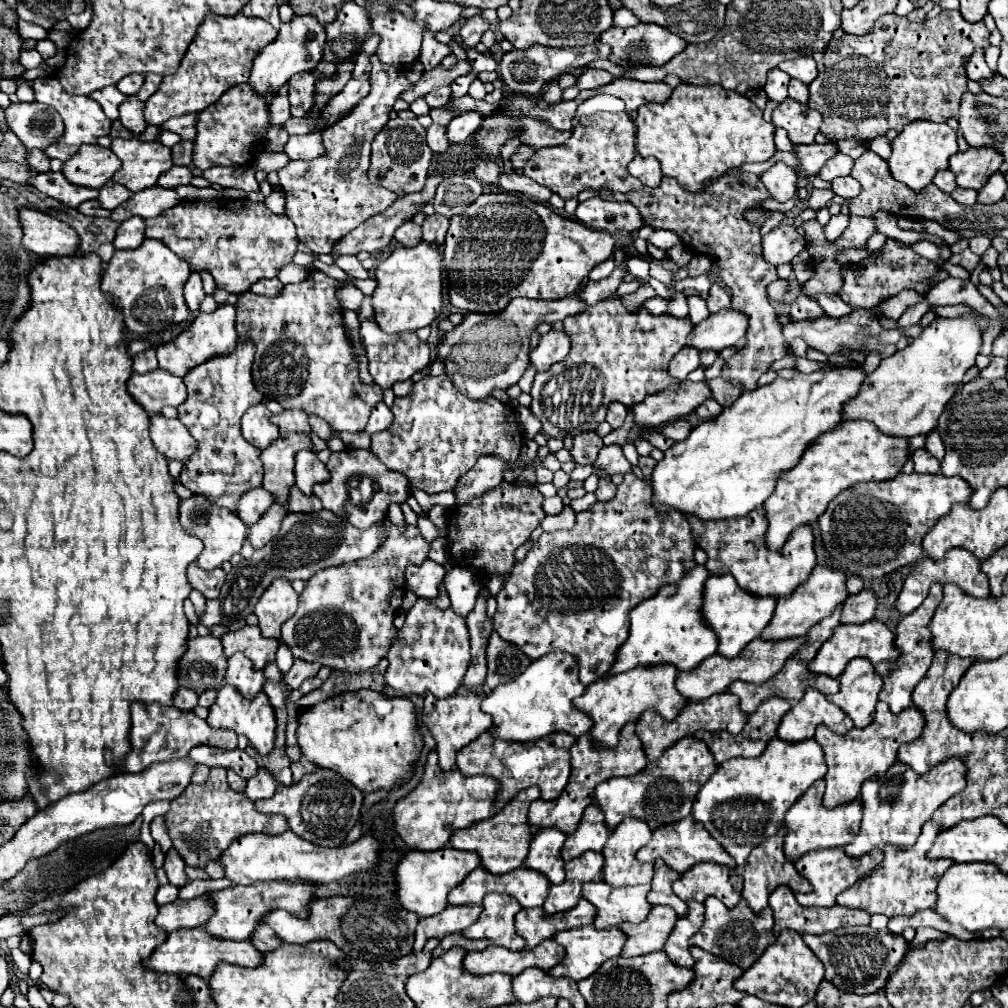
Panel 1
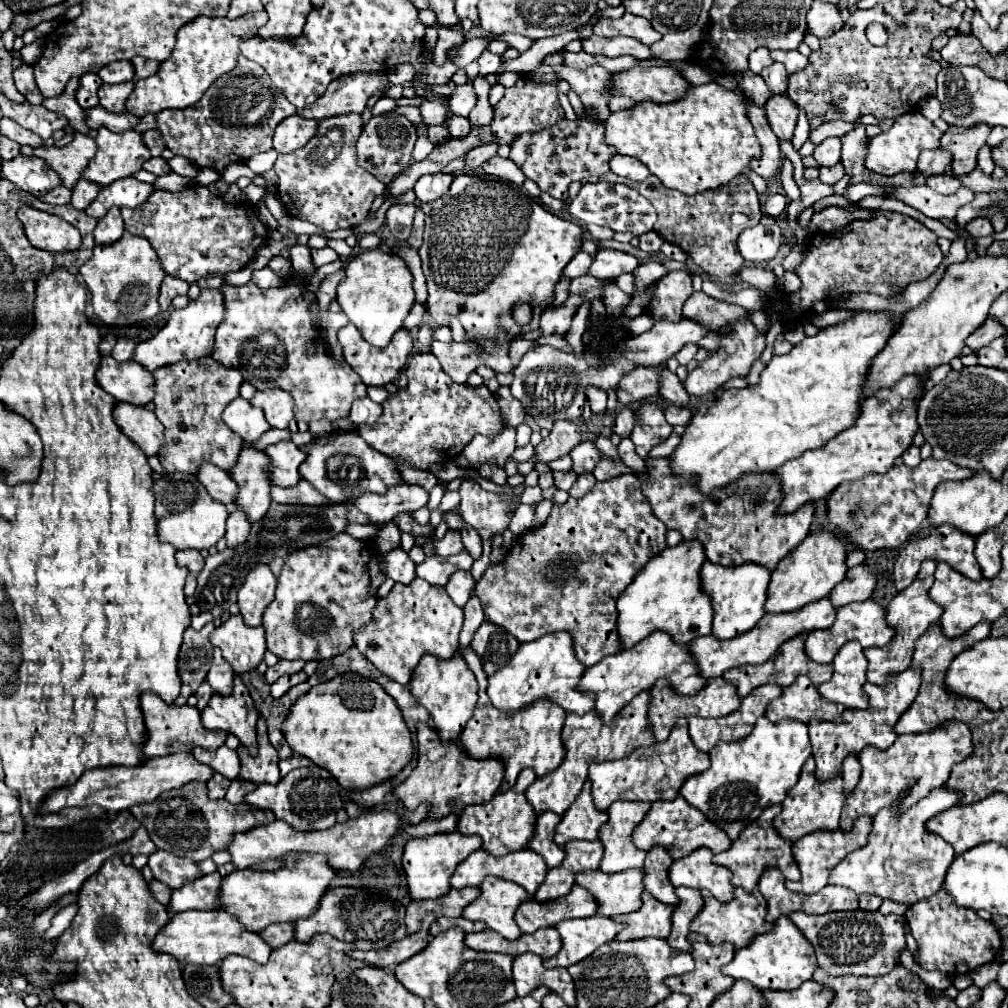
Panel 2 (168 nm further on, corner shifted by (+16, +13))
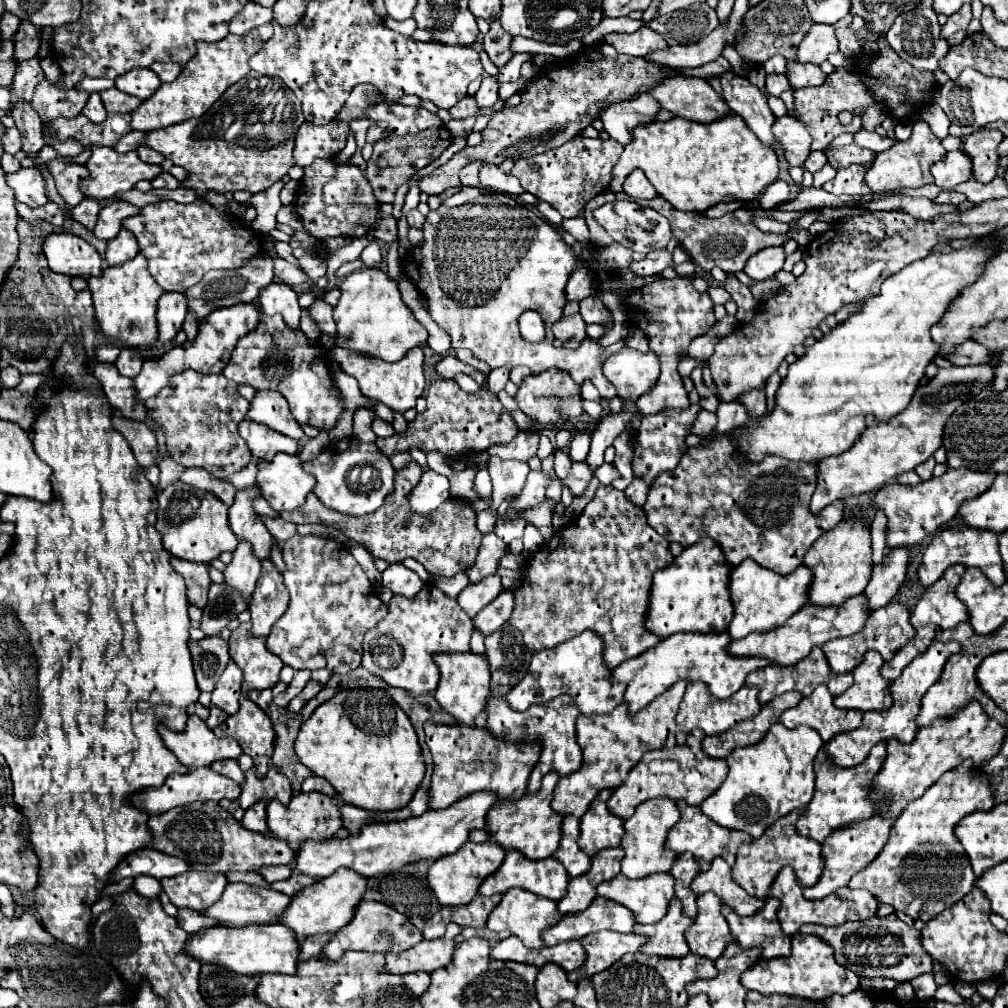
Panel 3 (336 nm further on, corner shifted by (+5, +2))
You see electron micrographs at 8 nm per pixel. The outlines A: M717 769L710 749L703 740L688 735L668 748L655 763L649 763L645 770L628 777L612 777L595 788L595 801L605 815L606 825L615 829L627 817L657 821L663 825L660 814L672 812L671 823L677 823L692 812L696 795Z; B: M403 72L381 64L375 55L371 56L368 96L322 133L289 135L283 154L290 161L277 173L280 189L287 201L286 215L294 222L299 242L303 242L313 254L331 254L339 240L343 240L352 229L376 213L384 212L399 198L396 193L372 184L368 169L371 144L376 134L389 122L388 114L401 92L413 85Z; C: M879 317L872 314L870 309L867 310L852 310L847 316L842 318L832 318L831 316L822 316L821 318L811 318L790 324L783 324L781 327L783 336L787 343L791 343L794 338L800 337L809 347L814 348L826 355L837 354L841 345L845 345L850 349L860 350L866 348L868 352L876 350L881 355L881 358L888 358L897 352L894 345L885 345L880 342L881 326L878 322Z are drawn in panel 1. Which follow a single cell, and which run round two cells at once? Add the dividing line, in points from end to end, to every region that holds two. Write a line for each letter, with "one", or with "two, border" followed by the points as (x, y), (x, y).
A: one
B: two, border (322, 133), (324, 150), (320, 155), (313, 159), (290, 161)
C: one

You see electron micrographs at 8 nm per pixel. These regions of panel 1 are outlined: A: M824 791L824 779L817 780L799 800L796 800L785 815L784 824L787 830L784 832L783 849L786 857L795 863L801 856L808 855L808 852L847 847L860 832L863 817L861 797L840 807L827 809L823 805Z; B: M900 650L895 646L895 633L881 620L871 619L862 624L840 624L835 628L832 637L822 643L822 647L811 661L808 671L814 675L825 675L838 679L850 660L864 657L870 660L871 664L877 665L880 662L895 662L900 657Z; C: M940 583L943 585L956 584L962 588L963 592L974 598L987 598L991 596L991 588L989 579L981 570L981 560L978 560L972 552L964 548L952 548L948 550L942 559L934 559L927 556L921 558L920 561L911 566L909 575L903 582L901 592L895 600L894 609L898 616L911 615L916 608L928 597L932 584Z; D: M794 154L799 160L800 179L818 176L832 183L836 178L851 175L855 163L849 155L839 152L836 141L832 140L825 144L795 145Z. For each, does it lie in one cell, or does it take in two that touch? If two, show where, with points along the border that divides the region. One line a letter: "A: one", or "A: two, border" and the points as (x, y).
A: one
B: one
C: one
D: two, border (838, 150), (821, 167), (817, 175)

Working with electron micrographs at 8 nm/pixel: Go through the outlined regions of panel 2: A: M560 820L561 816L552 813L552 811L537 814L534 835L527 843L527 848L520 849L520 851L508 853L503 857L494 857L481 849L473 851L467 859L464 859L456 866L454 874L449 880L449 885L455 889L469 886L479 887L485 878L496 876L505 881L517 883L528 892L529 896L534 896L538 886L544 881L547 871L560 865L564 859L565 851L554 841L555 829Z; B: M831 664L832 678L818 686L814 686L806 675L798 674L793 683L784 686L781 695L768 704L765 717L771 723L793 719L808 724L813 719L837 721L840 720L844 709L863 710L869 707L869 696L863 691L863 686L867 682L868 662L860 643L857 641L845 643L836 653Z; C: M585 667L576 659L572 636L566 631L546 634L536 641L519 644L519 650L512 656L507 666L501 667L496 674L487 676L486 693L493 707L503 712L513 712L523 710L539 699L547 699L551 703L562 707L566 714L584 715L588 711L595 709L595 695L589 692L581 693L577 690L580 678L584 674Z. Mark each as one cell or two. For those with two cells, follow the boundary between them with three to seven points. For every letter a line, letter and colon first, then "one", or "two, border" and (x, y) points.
A: two, border (527, 848), (539, 854), (549, 868)
B: two, border (817, 686), (817, 690), (825, 698), (838, 703), (844, 708)
C: one

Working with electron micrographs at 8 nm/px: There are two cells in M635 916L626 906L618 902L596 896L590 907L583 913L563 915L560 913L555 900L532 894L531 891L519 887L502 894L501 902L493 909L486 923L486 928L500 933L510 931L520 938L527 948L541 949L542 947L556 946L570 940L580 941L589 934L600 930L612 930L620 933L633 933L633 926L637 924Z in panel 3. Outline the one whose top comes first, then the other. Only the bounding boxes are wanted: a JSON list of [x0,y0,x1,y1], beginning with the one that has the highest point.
[[486,887,564,949],[542,895,637,947]]

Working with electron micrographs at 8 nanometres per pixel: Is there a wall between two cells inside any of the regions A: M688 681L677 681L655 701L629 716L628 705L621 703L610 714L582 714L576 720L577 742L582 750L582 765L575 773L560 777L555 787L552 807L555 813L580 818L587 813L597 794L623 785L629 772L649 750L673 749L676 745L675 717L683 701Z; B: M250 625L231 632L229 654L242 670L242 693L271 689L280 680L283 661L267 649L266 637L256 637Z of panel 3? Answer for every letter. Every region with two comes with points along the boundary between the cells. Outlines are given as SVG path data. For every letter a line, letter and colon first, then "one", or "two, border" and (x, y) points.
A: one
B: one

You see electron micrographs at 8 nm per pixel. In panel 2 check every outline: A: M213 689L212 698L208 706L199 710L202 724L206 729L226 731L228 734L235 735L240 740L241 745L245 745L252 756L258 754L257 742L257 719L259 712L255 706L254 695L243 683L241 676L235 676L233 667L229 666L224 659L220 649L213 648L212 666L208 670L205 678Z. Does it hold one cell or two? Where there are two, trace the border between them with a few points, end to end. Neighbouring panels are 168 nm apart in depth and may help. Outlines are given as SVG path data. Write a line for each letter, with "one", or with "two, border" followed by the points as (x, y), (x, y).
A: two, border (235, 676), (229, 693), (219, 694), (213, 692)

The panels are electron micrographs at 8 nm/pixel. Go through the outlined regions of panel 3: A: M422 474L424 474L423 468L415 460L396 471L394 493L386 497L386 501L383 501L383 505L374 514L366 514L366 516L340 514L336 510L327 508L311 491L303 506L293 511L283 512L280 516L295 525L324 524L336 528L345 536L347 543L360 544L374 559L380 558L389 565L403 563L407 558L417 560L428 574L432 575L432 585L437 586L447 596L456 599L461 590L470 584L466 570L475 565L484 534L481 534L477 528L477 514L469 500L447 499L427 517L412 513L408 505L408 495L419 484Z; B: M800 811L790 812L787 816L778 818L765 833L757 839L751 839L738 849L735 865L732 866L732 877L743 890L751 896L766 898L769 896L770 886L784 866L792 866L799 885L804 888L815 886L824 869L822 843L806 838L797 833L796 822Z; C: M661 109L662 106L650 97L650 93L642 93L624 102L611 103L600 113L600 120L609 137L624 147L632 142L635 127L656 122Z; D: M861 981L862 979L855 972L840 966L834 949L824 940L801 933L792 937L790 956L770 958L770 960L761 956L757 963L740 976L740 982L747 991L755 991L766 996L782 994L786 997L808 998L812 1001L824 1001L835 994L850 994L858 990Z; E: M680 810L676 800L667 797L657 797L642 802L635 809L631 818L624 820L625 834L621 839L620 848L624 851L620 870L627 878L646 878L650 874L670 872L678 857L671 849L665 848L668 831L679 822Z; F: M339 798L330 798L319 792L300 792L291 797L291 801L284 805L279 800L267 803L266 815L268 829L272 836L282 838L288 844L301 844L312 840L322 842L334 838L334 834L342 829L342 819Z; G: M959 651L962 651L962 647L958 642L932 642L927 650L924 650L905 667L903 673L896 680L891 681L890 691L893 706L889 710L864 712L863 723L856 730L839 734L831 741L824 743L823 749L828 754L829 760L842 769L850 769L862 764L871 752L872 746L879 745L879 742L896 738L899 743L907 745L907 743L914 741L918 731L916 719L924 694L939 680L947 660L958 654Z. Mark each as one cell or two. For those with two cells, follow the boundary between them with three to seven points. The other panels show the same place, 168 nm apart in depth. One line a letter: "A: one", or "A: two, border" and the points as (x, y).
A: two, border (465, 572), (455, 573), (451, 577), (432, 576)
B: one
C: one
D: one
E: one
F: one
G: one

